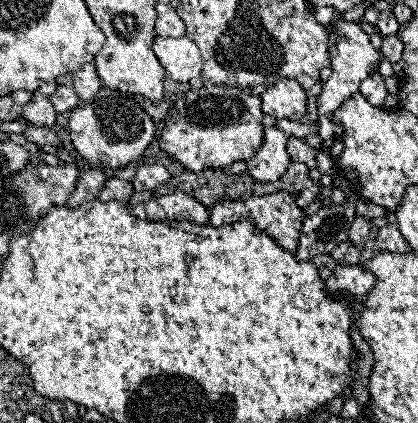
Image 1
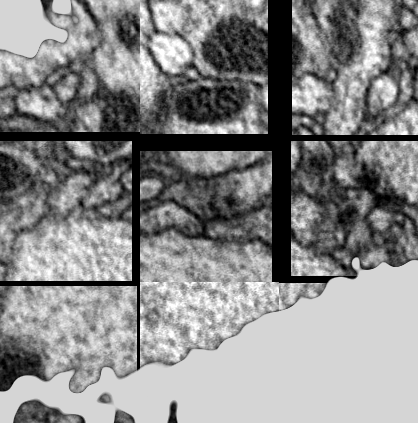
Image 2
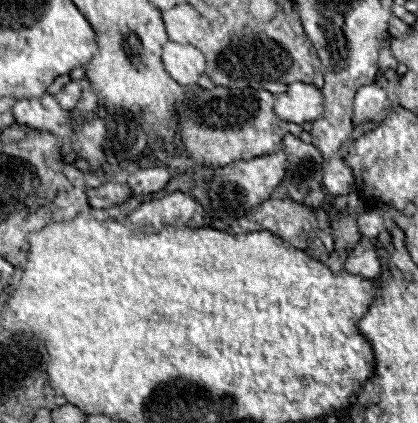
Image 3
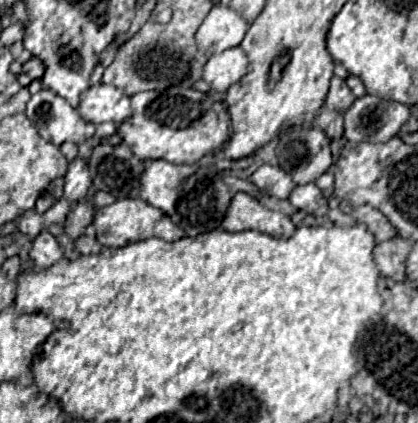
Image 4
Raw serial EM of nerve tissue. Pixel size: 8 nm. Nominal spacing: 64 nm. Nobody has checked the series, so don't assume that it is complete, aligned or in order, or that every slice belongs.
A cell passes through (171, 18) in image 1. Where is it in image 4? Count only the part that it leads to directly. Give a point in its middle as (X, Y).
(222, 30)

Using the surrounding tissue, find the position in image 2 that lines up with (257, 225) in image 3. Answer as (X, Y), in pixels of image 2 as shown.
(250, 235)

